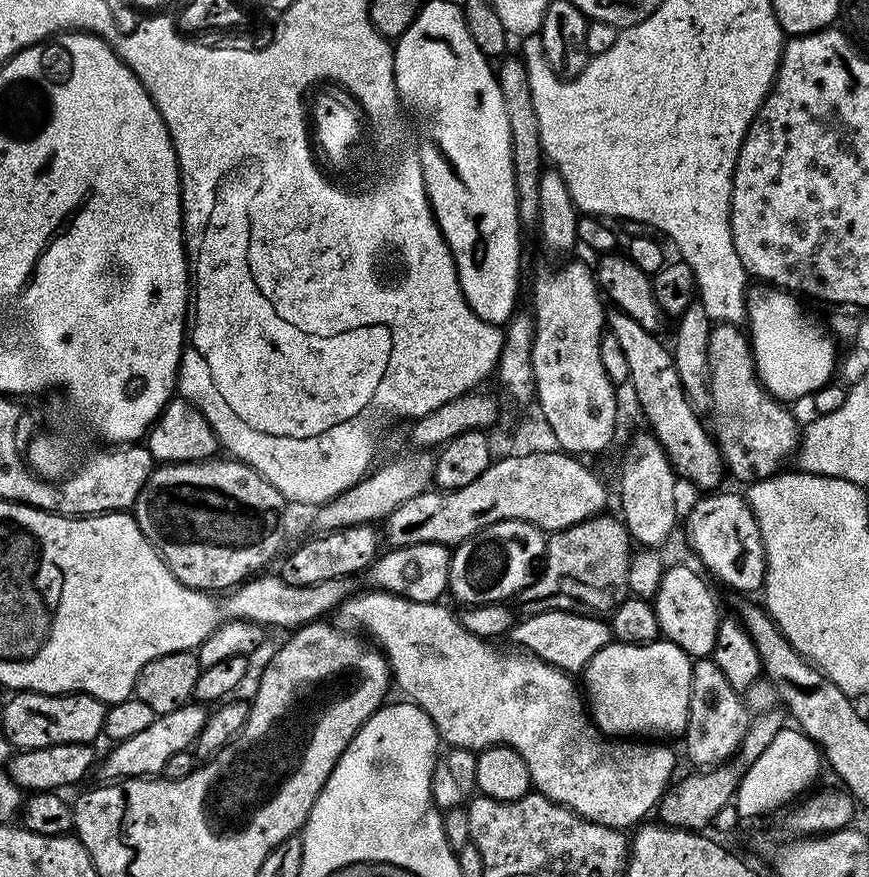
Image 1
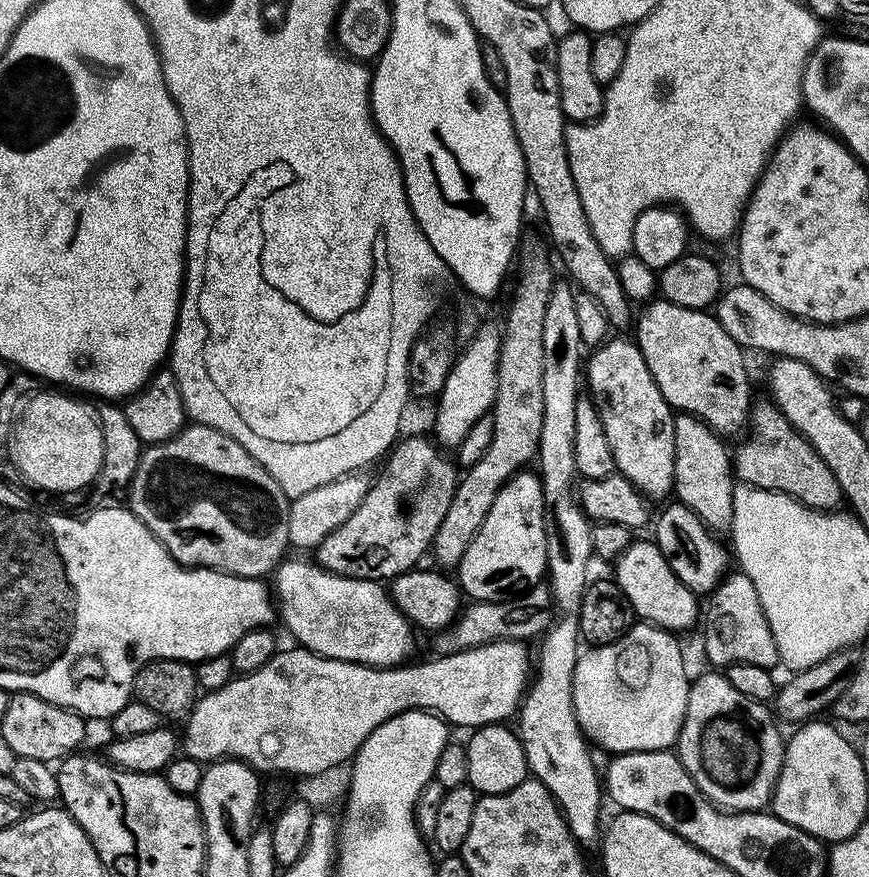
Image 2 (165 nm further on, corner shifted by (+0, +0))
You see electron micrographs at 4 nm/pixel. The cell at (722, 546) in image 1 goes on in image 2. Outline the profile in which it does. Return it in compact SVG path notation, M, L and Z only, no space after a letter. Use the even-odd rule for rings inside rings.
M680 501L667 503L656 522L654 543L662 550L663 557L669 562L671 570L684 586L697 596L711 595L713 589L723 580L730 564L730 554L727 547L717 541L704 523L693 511Z

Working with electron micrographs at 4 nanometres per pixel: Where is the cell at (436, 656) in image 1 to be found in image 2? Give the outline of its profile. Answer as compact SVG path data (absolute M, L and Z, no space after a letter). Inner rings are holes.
M285 559L274 573L274 600L278 605L278 620L288 627L295 643L331 660L349 660L355 664L400 666L412 652L413 625L396 608L383 583L339 576L308 560Z

